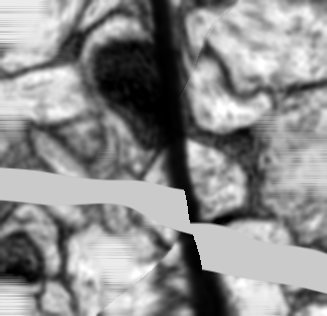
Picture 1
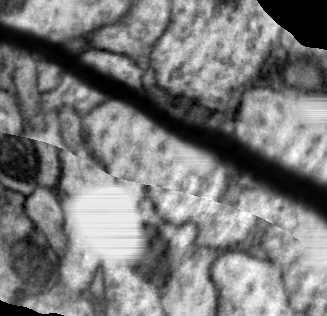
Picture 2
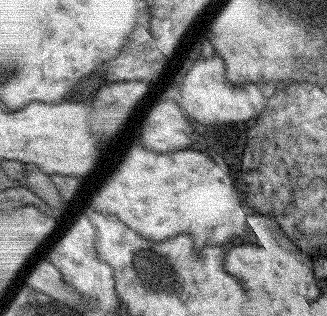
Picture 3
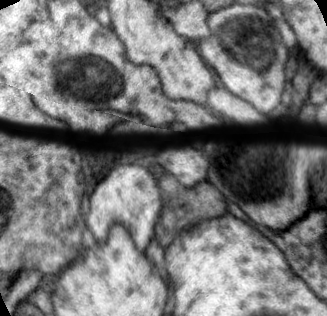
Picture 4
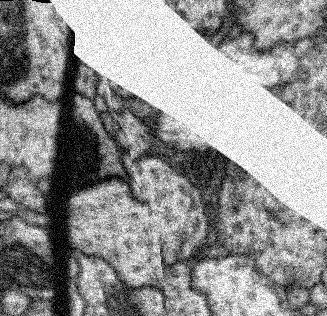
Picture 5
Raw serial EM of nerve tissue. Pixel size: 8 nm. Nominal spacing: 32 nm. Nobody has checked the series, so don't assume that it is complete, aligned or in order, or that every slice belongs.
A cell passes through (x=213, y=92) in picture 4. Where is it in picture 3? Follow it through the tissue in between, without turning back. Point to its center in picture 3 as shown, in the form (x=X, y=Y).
(x=38, y=183)

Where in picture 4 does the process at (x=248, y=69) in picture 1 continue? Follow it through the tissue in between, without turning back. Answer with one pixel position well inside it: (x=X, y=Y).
(x=112, y=311)

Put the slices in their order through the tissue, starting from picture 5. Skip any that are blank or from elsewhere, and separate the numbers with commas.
5, 3, 2, 1, 4

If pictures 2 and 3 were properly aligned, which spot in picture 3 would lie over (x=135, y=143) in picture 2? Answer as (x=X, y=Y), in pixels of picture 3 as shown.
(x=133, y=186)

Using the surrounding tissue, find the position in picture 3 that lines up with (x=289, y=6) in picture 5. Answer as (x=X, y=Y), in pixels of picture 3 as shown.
(x=255, y=46)

